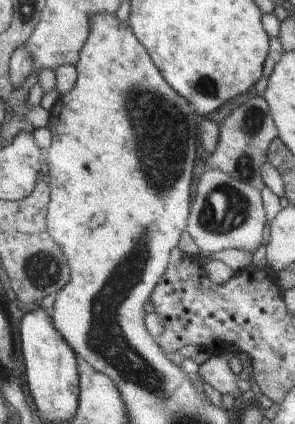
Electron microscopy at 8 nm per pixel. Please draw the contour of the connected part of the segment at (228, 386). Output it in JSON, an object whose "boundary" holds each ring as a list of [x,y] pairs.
{"boundary":[[[225,355],[210,356],[204,360],[198,365],[196,375],[200,381],[208,383],[214,391],[220,394],[228,393],[234,399],[240,397],[241,392],[236,387],[237,376],[228,369]]]}

